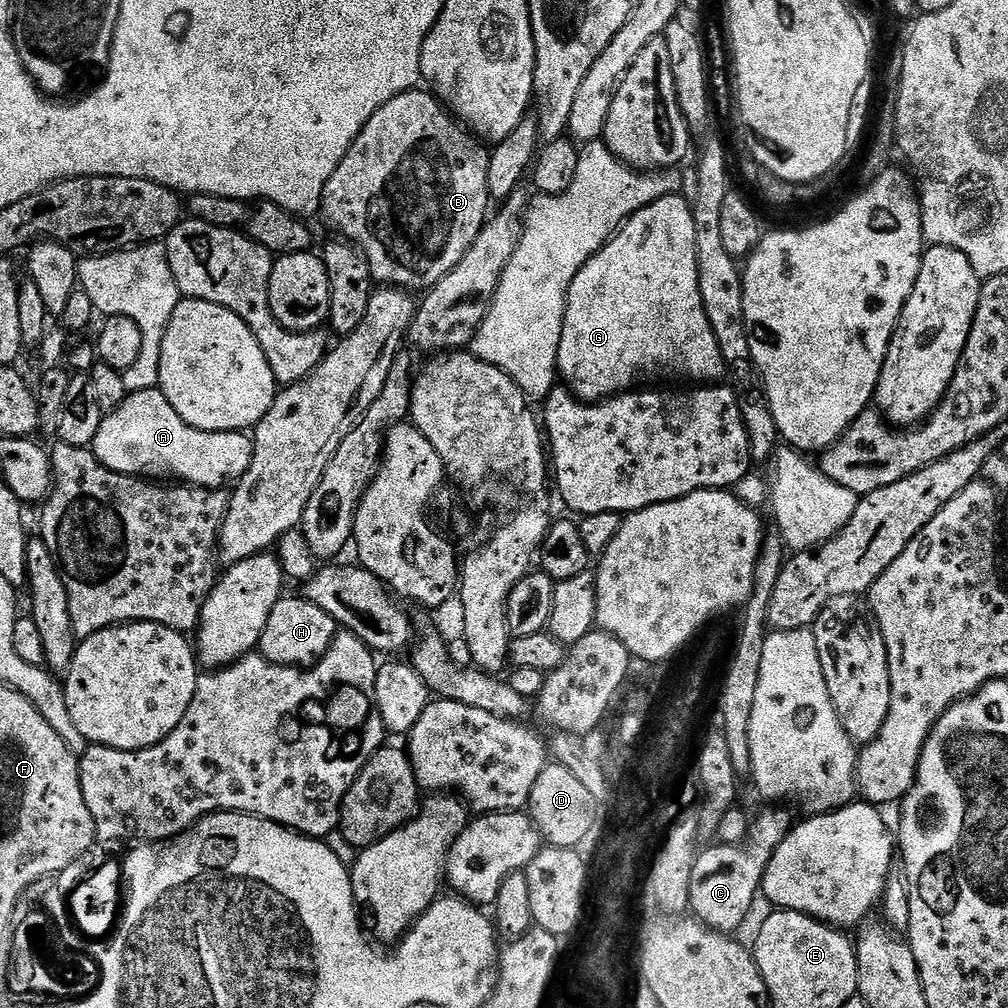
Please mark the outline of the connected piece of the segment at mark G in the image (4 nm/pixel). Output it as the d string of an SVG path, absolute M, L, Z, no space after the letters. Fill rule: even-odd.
M683 195L667 196L635 212L578 270L568 291L556 366L572 395L585 402L619 397L623 388L659 376L716 380L726 372L718 338L714 338L710 318L706 318L702 306L702 290L698 290L694 218L691 203Z

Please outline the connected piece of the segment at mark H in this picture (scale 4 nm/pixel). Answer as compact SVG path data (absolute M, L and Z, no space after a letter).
M281 598L274 606L274 610L270 610L270 618L266 622L266 630L262 630L258 652L271 664L311 666L330 650L332 639L337 631L336 620L330 618L326 610L314 606L303 598L297 598L297 600Z

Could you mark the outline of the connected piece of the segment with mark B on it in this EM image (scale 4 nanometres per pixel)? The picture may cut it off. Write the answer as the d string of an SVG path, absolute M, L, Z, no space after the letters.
M420 91L398 94L373 114L330 182L326 182L322 201L322 213L336 231L333 233L356 245L368 257L373 281L401 290L427 290L450 274L462 262L490 216L489 149L484 149L471 131L461 127L431 91Z

